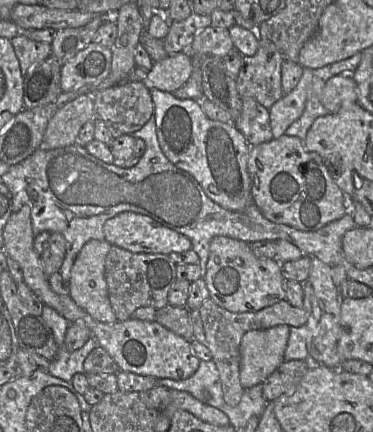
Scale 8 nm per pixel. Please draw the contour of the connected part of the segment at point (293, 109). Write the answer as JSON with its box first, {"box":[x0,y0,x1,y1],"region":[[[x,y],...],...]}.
{"box":[268,68,313,139],"region":[[[304,68],[297,86],[268,109],[274,139],[284,135],[287,128],[302,115],[313,80],[313,71]]]}

